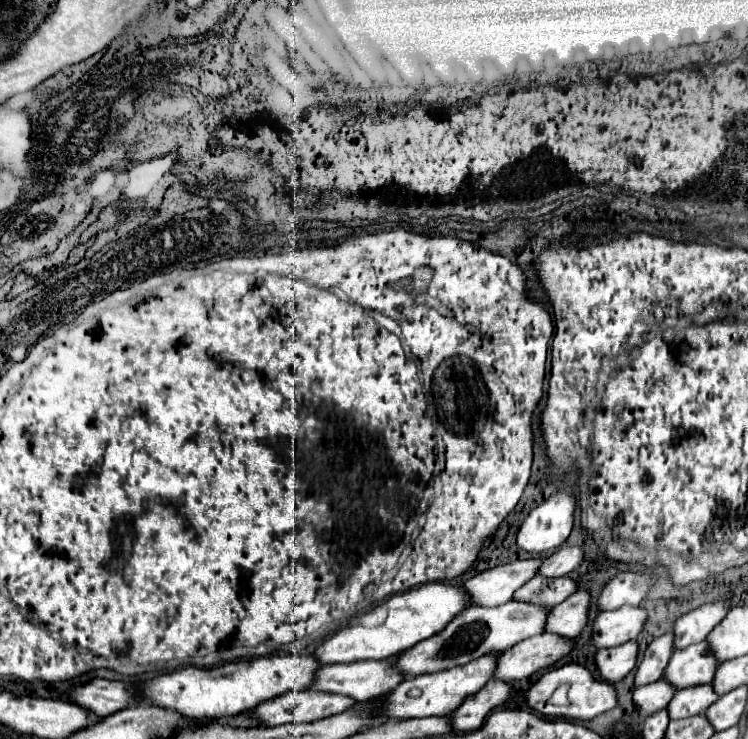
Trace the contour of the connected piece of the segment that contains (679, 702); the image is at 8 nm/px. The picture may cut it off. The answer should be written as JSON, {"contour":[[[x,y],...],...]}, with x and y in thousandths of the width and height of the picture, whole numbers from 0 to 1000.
{"contour":[[[939,926],[939,928],[928,928],[928,931],[914,931],[906,934],[901,939],[901,945],[893,953],[893,969],[896,974],[906,974],[906,972],[922,972],[922,969],[933,969],[941,966],[941,961],[960,947],[960,939],[952,936],[949,926]]]}

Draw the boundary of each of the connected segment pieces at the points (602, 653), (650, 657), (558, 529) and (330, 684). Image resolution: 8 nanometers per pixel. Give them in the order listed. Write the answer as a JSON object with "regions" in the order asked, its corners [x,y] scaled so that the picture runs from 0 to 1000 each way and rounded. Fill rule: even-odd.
{"regions":[[[[837,869],[824,877],[799,880],[794,896],[802,909],[802,917],[816,926],[832,920],[850,901],[850,885],[853,885],[850,869]]],[[[882,861],[866,871],[866,877],[861,880],[861,888],[853,899],[853,907],[850,907],[850,917],[848,917],[850,931],[861,928],[861,926],[872,926],[885,917],[885,909],[898,885],[896,871],[898,871],[898,861]]],[[[751,660],[725,679],[701,704],[693,720],[693,742],[714,750],[727,750],[749,742],[762,717],[767,698],[767,671],[765,660]]],[[[487,893],[487,896],[473,896],[473,899],[441,899],[441,901],[425,904],[412,934],[457,939],[457,942],[468,942],[468,945],[484,950],[484,947],[495,947],[495,945],[503,945],[503,942],[519,936],[521,931],[532,928],[537,920],[540,917],[532,915],[532,909],[527,909],[527,904],[521,904],[521,893],[505,893],[505,896]]]]}

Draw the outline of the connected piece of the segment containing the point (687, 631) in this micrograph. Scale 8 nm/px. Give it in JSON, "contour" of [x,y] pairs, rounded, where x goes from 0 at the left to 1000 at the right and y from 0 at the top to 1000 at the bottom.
{"contour":[[[952,815],[941,817],[914,834],[909,834],[901,842],[901,880],[920,877],[922,871],[944,866],[955,844],[960,844],[971,828],[973,828],[973,815]]]}

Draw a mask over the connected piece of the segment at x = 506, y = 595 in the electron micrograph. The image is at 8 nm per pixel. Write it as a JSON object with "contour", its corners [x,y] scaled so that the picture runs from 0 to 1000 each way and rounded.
{"contour":[[[690,758],[674,766],[663,766],[634,782],[623,785],[618,801],[628,806],[631,820],[666,820],[684,812],[690,796],[709,785],[719,771],[722,758]]]}

